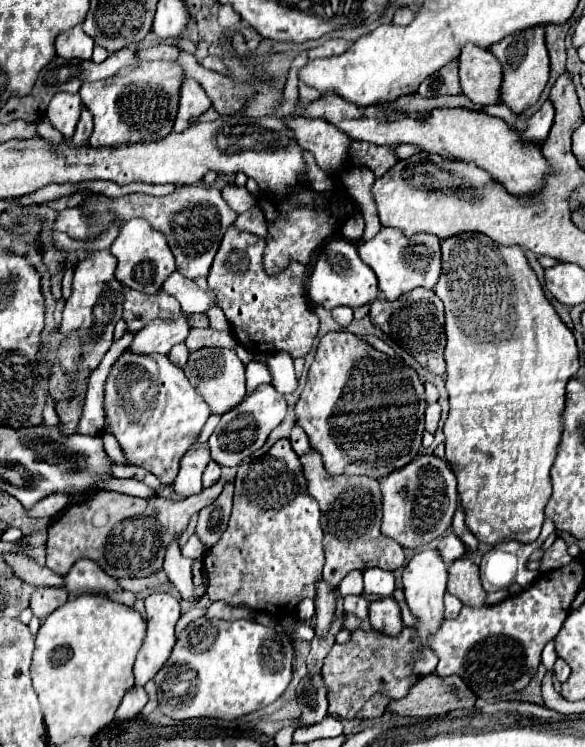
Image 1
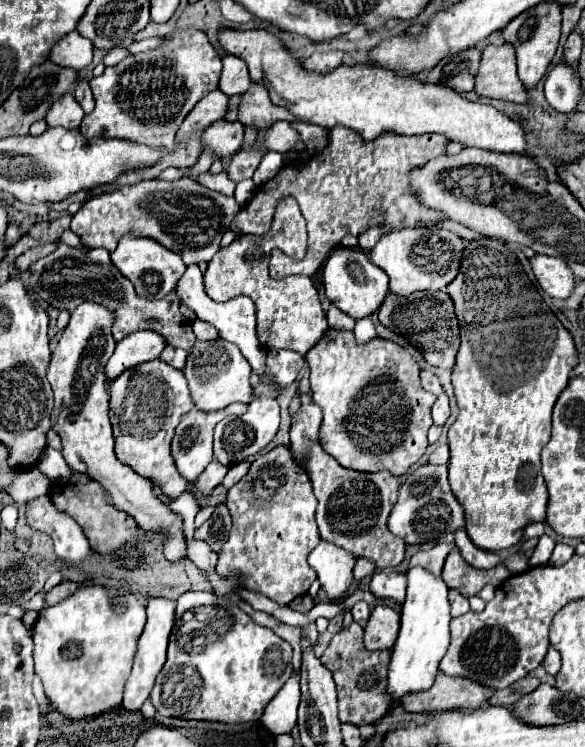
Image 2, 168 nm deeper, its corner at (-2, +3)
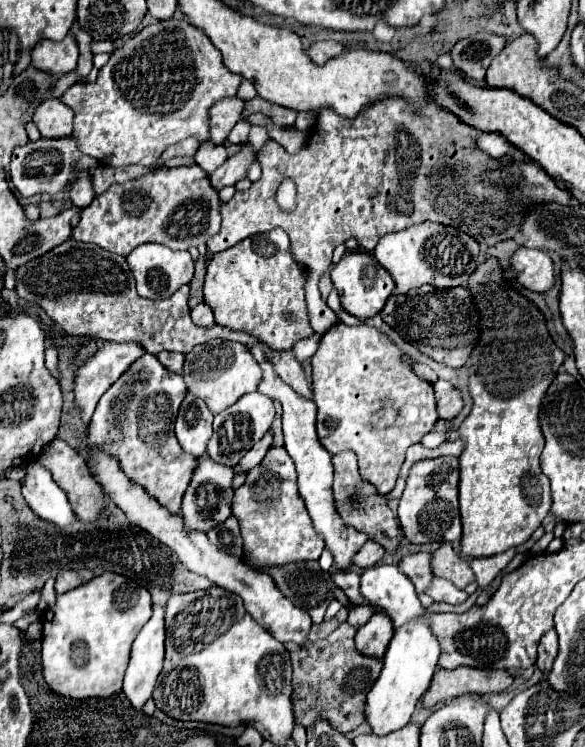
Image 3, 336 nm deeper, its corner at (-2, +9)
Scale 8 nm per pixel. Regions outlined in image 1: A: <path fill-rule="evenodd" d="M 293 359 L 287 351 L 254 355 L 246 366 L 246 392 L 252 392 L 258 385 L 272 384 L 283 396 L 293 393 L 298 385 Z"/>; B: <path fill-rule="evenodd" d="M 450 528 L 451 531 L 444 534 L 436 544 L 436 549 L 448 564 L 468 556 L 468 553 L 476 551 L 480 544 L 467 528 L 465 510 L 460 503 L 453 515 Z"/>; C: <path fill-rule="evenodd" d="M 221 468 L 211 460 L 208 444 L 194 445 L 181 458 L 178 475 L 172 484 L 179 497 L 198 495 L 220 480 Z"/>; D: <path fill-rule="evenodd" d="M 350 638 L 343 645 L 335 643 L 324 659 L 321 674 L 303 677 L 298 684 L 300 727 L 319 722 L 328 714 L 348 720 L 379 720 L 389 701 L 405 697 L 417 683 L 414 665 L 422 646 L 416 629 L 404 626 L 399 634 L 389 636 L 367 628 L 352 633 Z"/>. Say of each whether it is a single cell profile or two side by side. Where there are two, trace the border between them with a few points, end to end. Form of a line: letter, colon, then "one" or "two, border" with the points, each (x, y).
A: two, border (253, 360), (258, 360), (266, 368), (272, 383)
B: two, border (451, 531), (466, 546), (468, 552)
C: two, border (212, 460), (206, 465), (201, 475), (201, 485), (203, 487)
D: two, border (321, 674), (325, 687), (328, 713)

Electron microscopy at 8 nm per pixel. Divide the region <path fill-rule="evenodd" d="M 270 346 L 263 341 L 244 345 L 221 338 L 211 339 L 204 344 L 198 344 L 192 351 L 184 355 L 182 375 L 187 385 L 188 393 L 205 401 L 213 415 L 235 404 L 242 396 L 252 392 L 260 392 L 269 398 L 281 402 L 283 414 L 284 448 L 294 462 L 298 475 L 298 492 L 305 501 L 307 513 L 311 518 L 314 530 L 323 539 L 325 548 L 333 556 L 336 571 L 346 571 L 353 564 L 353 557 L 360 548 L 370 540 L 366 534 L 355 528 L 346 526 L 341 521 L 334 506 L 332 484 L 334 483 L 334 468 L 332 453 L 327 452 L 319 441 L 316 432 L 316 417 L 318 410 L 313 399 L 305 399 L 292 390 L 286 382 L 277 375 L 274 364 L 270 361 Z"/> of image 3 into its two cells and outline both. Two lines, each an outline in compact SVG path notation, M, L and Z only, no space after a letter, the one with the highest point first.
M214 338L204 344L198 344L184 355L182 375L188 393L193 393L194 396L205 401L211 413L217 415L218 412L235 404L242 396L257 391L262 370L246 345Z
M256 341L247 346L250 354L254 356L262 370L261 381L256 392L269 396L269 398L281 402L283 414L284 448L294 462L294 468L298 475L298 492L305 501L307 513L311 518L314 530L323 539L325 548L333 556L333 565L336 571L346 571L353 564L353 557L360 548L370 540L366 534L358 532L355 528L346 526L341 521L334 506L332 484L334 483L334 468L332 453L327 452L319 441L316 432L316 417L318 410L313 399L305 399L292 390L286 382L277 375L274 364L270 361L270 346L263 341Z

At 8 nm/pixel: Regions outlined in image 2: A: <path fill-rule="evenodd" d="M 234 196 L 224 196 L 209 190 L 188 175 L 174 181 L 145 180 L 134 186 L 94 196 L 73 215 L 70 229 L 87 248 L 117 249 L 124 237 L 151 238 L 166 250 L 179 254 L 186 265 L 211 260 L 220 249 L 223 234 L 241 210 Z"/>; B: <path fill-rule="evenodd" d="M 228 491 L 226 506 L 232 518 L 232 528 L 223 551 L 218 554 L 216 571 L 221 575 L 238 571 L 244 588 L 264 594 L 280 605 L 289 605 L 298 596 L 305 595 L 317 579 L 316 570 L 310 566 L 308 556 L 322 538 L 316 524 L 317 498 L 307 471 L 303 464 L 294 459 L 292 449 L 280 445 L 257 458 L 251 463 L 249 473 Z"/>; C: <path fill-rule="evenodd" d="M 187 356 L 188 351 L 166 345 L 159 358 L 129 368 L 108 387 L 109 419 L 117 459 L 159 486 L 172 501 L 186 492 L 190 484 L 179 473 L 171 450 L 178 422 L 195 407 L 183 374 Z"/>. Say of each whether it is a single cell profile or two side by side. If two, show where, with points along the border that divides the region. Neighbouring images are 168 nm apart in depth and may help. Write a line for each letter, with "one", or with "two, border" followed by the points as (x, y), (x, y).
A: one
B: one
C: two, border (159, 358), (171, 365), (182, 371)

